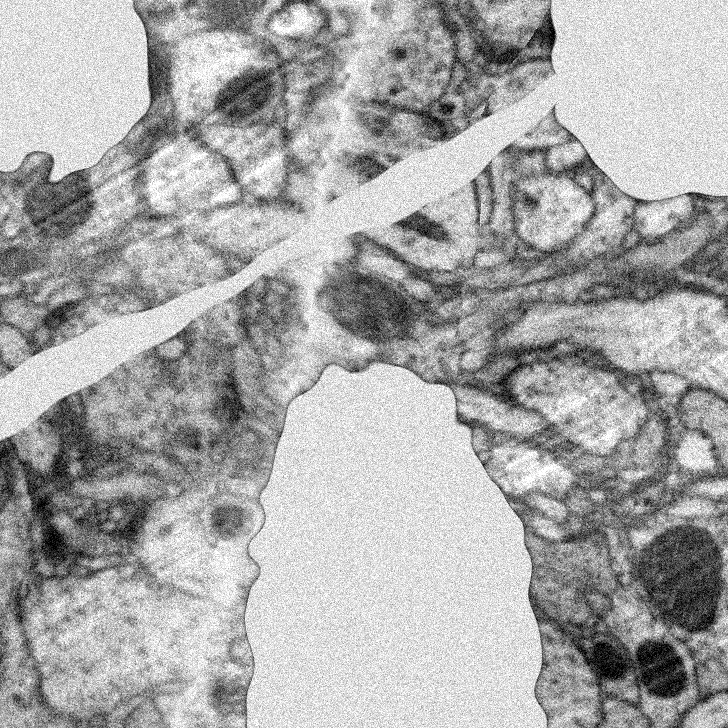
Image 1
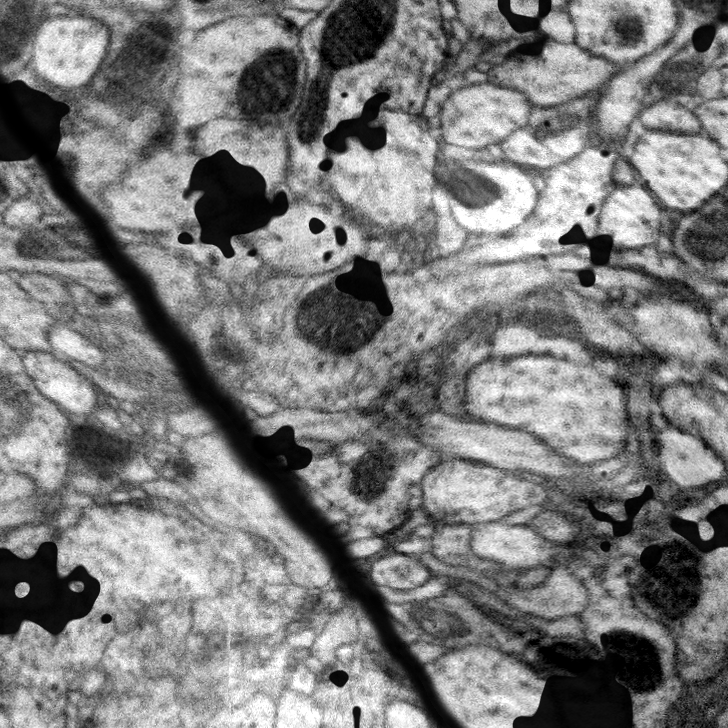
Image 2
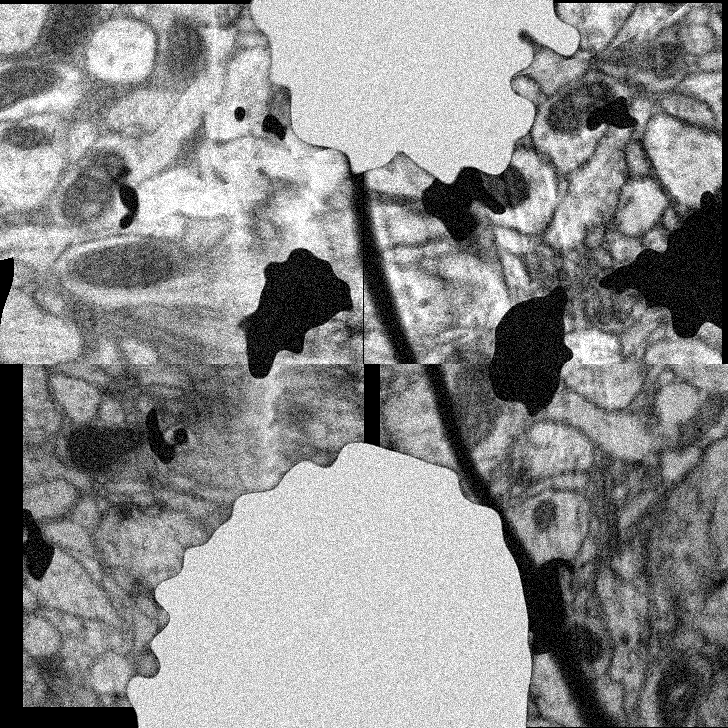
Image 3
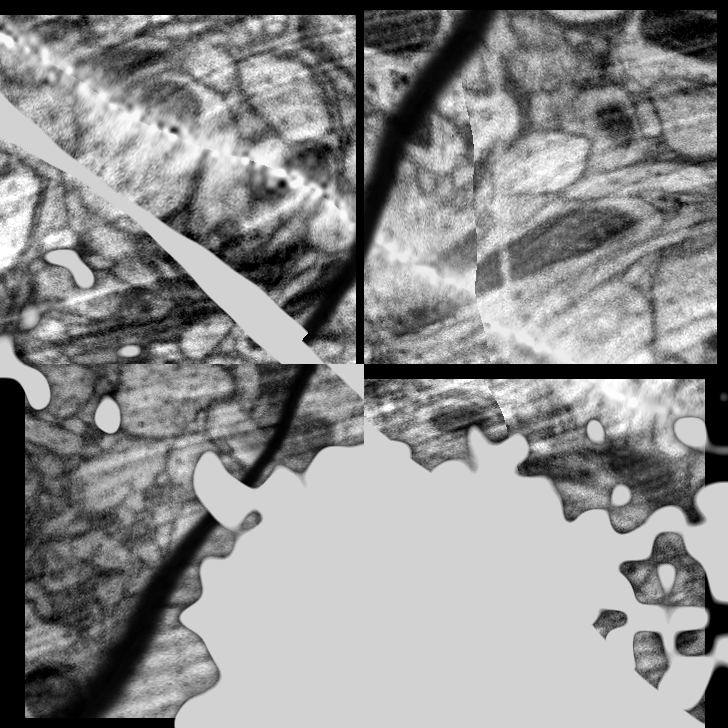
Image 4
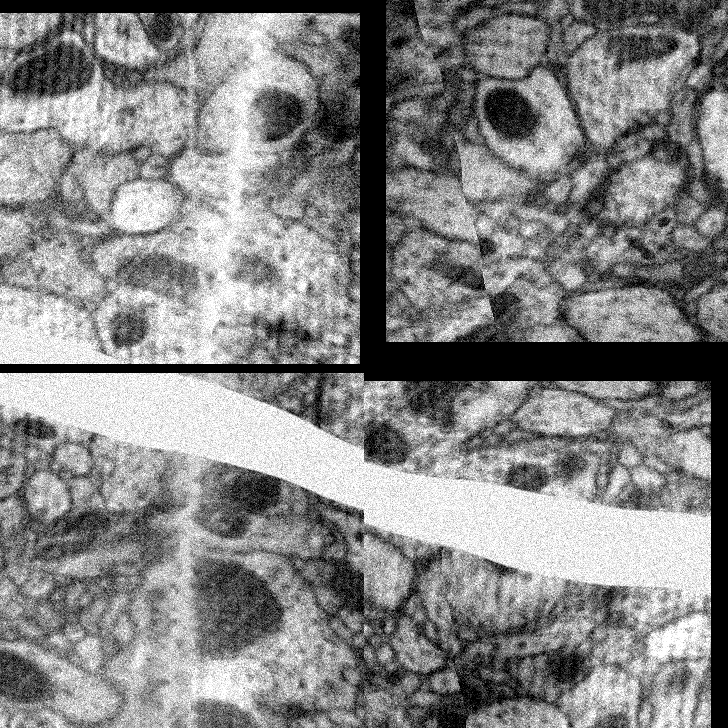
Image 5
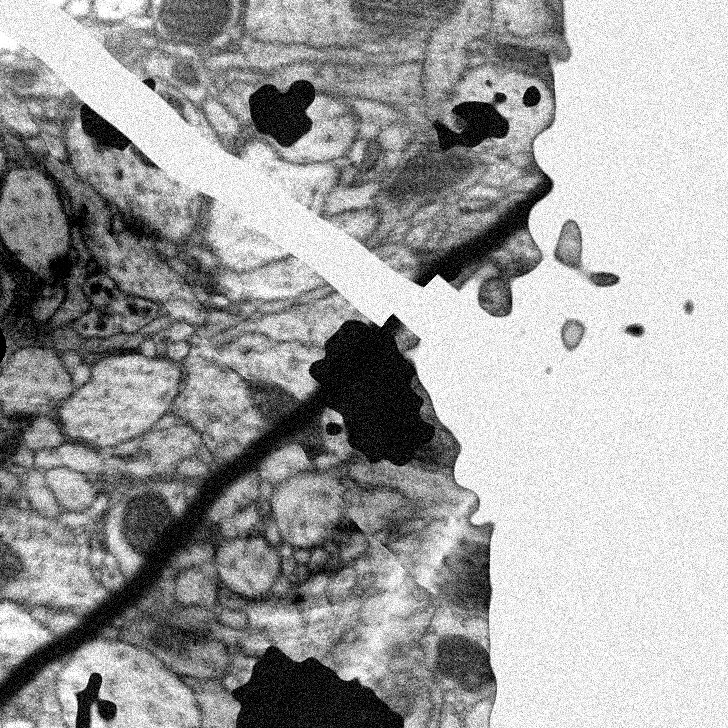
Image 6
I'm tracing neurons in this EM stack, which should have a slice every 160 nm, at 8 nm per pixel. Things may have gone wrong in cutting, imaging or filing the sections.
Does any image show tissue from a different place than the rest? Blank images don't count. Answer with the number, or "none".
none

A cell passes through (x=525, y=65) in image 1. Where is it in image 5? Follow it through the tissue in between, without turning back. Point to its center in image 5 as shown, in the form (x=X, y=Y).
(x=513, y=47)

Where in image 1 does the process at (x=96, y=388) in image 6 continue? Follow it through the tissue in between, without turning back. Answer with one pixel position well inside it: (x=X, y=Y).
(x=590, y=408)

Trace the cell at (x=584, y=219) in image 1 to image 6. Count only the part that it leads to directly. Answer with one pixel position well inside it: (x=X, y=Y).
(x=238, y=233)

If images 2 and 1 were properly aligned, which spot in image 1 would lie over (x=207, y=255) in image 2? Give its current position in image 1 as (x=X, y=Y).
(x=213, y=241)

